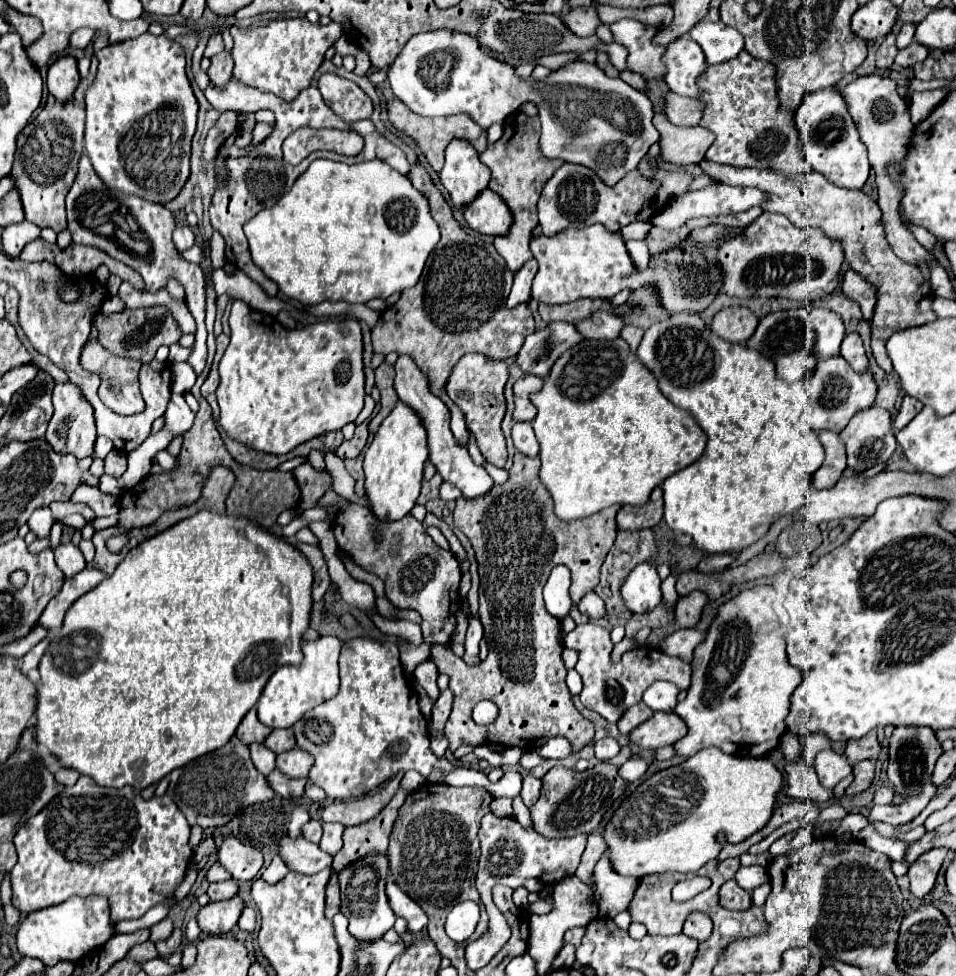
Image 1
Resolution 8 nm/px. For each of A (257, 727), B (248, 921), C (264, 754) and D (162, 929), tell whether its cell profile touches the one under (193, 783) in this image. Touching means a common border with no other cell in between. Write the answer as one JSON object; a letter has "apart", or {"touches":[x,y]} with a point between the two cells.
{"A":{"touches":[241,741]},"B":"apart","C":{"touches":[254,763]},"D":"apart"}

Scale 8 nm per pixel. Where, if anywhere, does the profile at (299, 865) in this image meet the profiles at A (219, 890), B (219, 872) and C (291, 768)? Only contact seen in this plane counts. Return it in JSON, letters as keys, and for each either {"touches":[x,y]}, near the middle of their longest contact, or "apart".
{"A":"apart","B":"apart","C":"apart"}

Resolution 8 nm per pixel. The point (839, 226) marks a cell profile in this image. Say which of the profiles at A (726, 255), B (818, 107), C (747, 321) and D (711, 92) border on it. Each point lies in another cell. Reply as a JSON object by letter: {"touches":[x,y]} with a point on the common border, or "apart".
{"A":{"touches":[811,226]},"B":{"touches":[833,182]},"C":"apart","D":{"touches":[757,168]}}

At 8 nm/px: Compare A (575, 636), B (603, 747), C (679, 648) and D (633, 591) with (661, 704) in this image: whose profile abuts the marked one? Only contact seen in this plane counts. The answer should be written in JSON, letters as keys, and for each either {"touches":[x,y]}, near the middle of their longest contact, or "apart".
{"A":{"touches":[662,680]},"B":"apart","C":"apart","D":"apart"}

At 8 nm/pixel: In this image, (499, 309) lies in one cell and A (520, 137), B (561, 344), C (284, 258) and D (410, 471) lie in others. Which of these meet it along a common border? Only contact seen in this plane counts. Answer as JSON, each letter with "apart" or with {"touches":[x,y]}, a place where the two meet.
{"A":{"touches":[503,258]},"B":{"touches":[522,342]},"C":{"touches":[436,224]},"D":"apart"}

